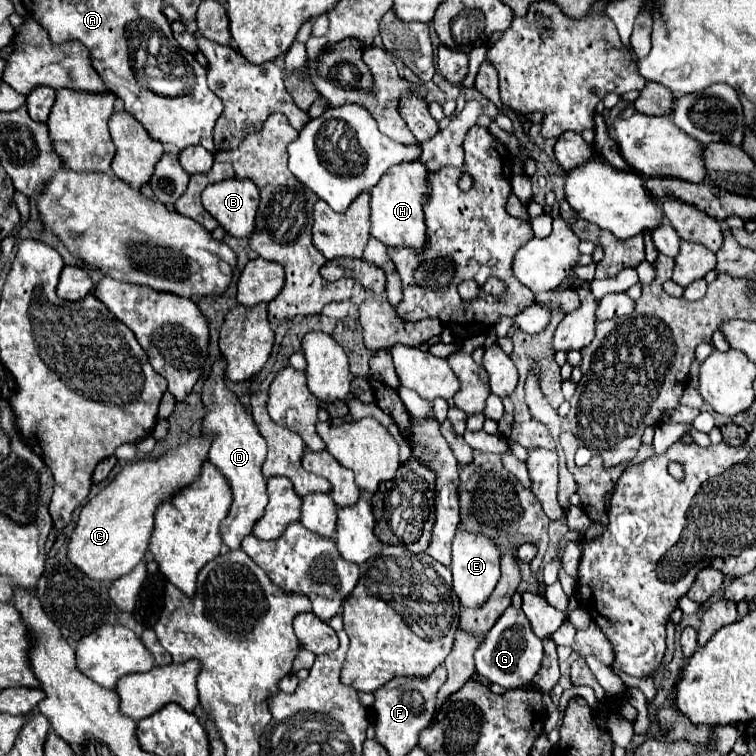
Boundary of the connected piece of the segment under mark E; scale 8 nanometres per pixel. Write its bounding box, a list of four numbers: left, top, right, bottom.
[451,529,501,607]

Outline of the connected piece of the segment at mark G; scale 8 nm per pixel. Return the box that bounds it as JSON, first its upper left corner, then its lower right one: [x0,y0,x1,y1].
[475,607,543,689]

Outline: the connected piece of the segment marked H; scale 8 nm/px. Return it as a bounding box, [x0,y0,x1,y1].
[371,161,429,251]

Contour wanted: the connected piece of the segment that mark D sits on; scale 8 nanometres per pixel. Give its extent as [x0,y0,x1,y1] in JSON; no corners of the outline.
[203,359,267,549]

